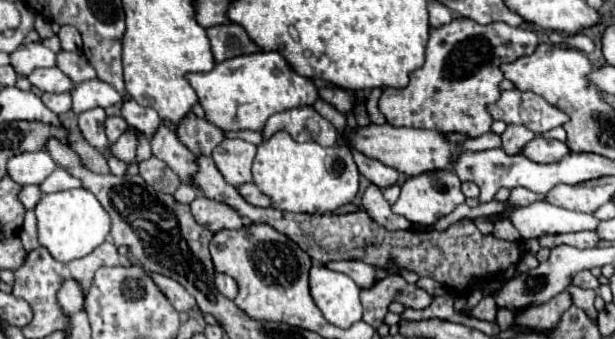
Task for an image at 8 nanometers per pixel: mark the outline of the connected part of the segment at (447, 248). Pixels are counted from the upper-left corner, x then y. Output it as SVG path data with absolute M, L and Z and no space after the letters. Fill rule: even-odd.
M205 156L199 158L199 176L195 176L195 186L207 198L225 202L227 206L237 210L239 216L249 218L251 222L273 226L277 232L297 242L313 260L319 260L323 264L331 260L365 260L367 264L375 268L389 270L391 266L395 266L397 270L411 270L417 276L435 278L443 286L451 288L455 296L467 296L471 292L473 280L493 278L499 272L505 272L509 266L521 260L521 242L507 242L507 240L495 238L493 234L489 236L481 234L479 228L469 218L459 220L445 232L427 232L427 230L391 232L379 226L365 210L357 210L357 212L343 214L343 216L335 216L335 214L329 214L329 216L313 214L311 216L311 214L283 212L277 208L257 208L257 206L247 204L235 186L227 184L221 172L217 170L215 162ZM301 218L303 218L303 224L301 224ZM369 246L371 246L371 258L367 254Z

